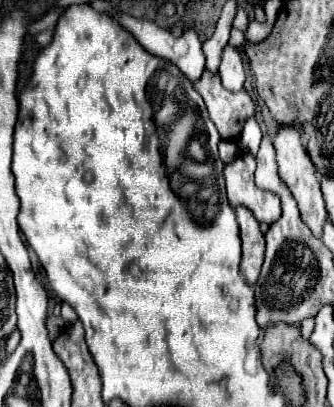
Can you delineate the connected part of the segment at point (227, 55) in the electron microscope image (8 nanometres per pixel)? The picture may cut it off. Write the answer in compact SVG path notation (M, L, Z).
M225 45L221 53L221 65L219 65L221 83L229 91L239 91L245 83L245 69L243 69L243 57L241 51L233 45Z

